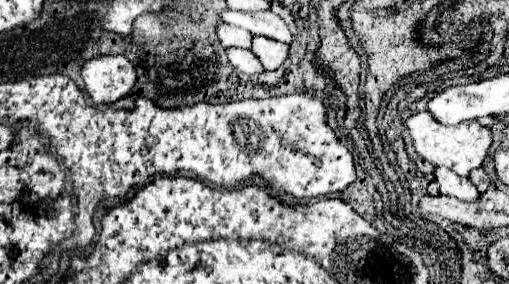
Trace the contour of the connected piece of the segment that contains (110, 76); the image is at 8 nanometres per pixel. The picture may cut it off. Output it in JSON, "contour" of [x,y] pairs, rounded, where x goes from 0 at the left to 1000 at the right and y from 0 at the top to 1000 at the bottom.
{"contour":[[[187,197],[163,225],[159,275],[187,366],[218,366],[257,324],[265,239],[246,197]]]}

